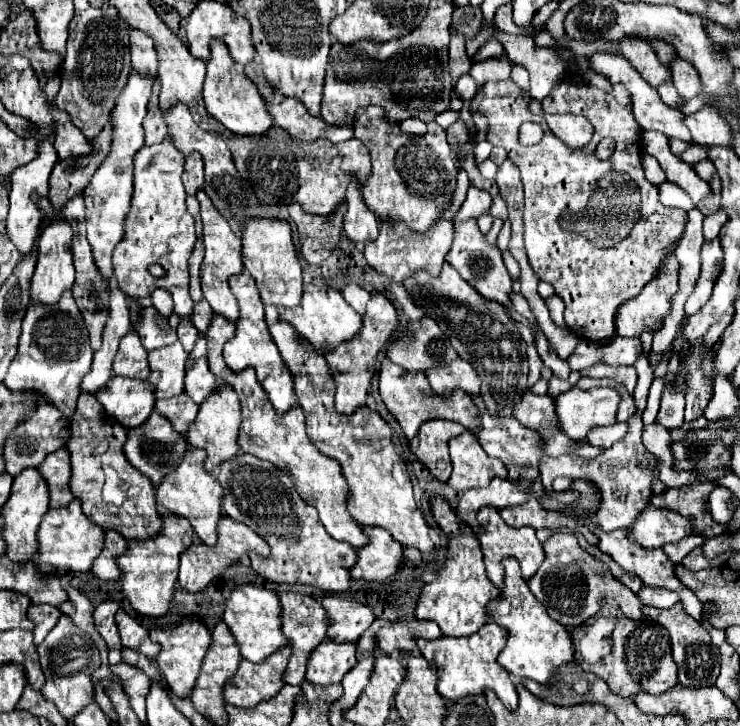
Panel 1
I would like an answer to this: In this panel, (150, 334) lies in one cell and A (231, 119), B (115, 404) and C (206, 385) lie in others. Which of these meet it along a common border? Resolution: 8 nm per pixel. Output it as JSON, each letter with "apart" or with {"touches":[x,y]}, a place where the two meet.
{"A":"apart","B":"apart","C":"apart"}

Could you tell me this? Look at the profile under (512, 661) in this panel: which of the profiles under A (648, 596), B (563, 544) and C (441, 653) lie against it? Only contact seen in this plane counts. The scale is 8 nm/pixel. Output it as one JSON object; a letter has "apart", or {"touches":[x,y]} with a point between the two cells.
{"A":"apart","B":{"touches":[545,607]},"C":{"touches":[503,646]}}

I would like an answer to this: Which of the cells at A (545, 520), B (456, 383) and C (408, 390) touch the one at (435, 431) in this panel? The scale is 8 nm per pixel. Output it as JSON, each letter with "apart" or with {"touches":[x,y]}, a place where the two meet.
{"A":"apart","B":"apart","C":{"touches":[428,421]}}

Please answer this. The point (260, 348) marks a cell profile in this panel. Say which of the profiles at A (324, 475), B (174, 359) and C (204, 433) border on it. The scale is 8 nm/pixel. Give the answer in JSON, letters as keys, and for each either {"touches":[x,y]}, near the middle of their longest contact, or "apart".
{"A":{"touches":[243,368]},"B":"apart","C":"apart"}

